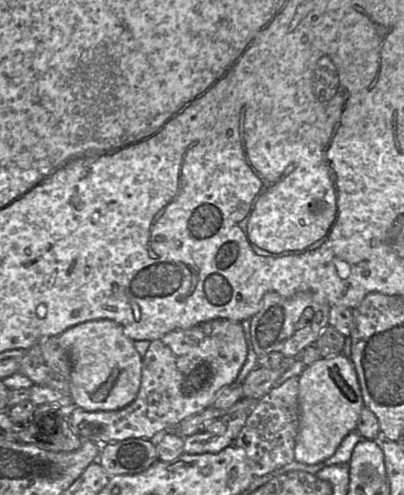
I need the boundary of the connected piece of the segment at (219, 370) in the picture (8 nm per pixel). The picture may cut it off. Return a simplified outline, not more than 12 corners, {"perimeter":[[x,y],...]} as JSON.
{"perimeter":[[240,322],[151,341],[122,409],[68,410],[98,445],[151,440],[211,407],[248,354]]}

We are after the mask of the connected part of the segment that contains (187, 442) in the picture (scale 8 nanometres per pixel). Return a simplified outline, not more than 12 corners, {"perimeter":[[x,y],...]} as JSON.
{"perimeter":[[227,423],[184,438],[184,453],[219,453],[233,444]]}

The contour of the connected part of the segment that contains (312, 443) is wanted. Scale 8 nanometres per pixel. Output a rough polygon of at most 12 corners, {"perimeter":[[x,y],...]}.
{"perimeter":[[352,360],[299,375],[295,461],[330,458],[364,407]]}

